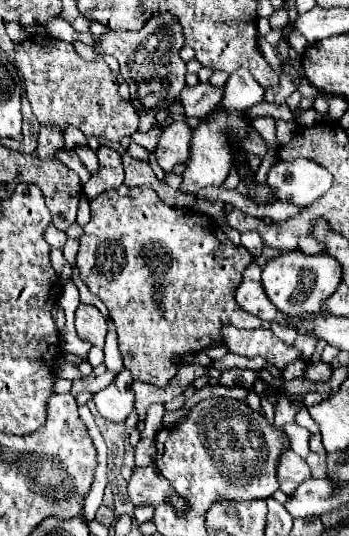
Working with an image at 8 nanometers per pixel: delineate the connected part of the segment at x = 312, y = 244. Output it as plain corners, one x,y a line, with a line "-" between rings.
313,237
300,238
299,249
308,255
321,253
323,251
323,243

